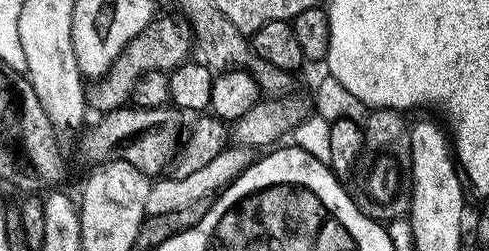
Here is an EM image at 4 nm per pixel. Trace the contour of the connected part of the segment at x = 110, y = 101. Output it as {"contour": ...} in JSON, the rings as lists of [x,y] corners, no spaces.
{"contour":[[[160,16],[151,21],[126,45],[117,55],[117,59],[111,65],[111,69],[103,77],[94,82],[95,85],[86,90],[85,101],[88,106],[96,109],[96,114],[111,113],[115,109],[122,109],[132,100],[132,93],[138,85],[138,81],[149,71],[172,71],[178,68],[192,56],[193,37],[186,28],[184,30],[175,21]]]}

